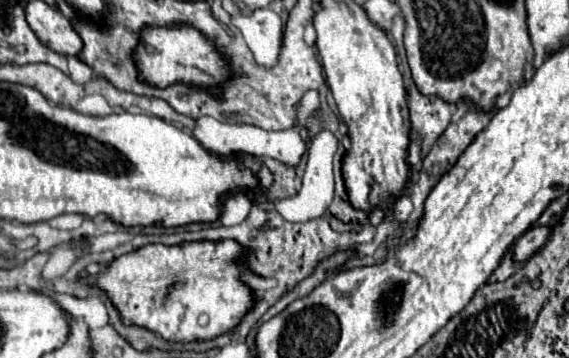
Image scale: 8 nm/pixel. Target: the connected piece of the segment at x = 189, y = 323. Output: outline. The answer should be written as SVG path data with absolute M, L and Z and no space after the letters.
M201 241L201 243L183 243L183 245L147 245L139 251L127 253L107 265L101 273L95 275L95 285L99 285L113 305L121 311L123 321L143 325L159 333L167 341L207 341L221 333L231 331L243 315L253 305L251 289L241 283L237 277L241 271L247 271L245 265L237 263L237 257L245 253L235 241Z

